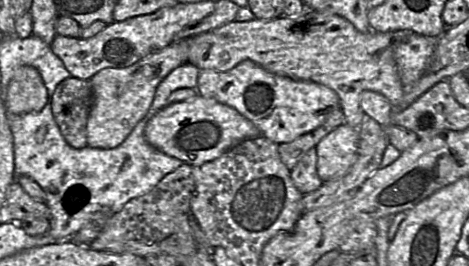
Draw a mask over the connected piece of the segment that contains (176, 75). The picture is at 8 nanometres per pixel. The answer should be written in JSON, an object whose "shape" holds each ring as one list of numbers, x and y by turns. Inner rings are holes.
{"shape":[[186,63,171,71,158,85,150,107,149,114,153,115,166,107,166,101,175,90,182,88,196,89,200,69]]}

